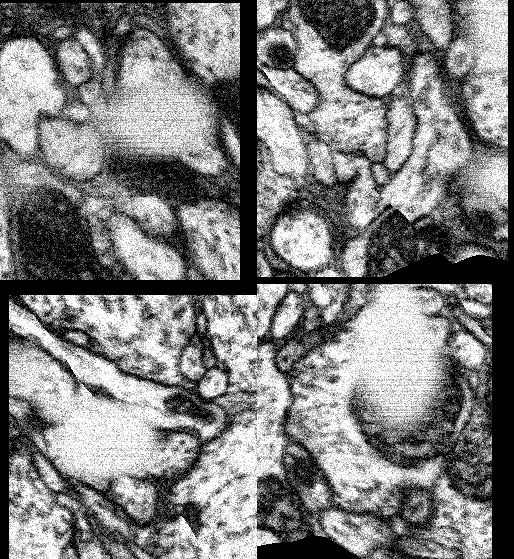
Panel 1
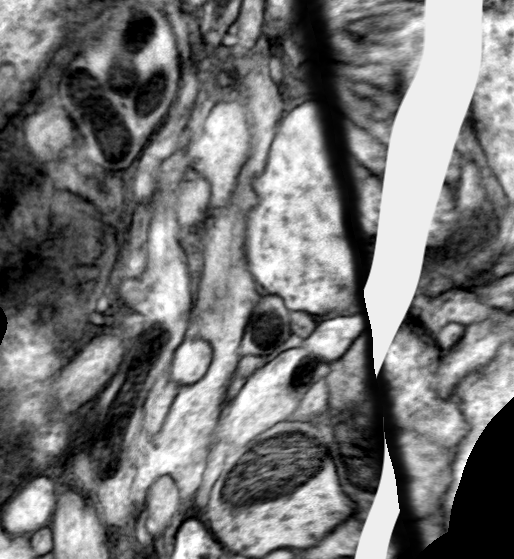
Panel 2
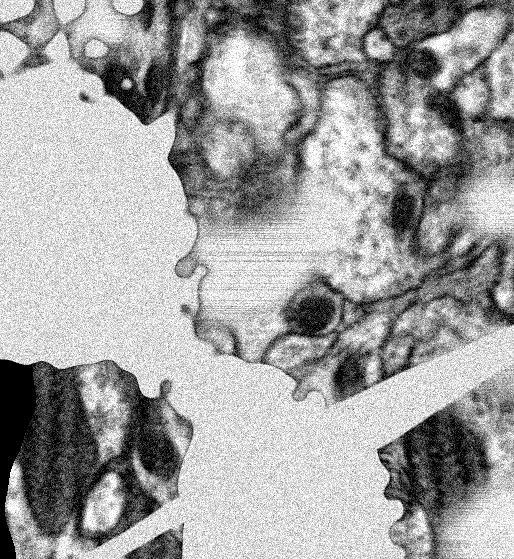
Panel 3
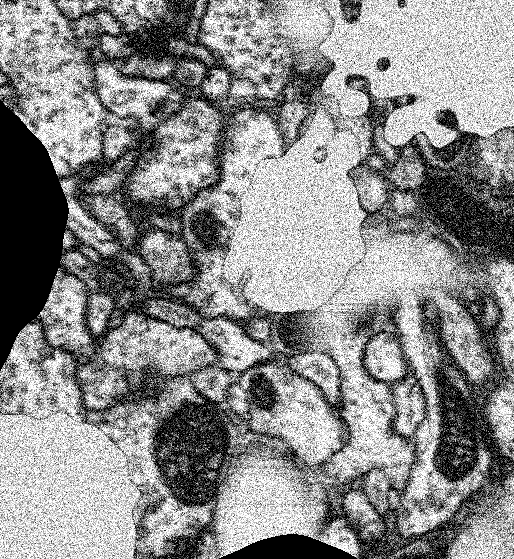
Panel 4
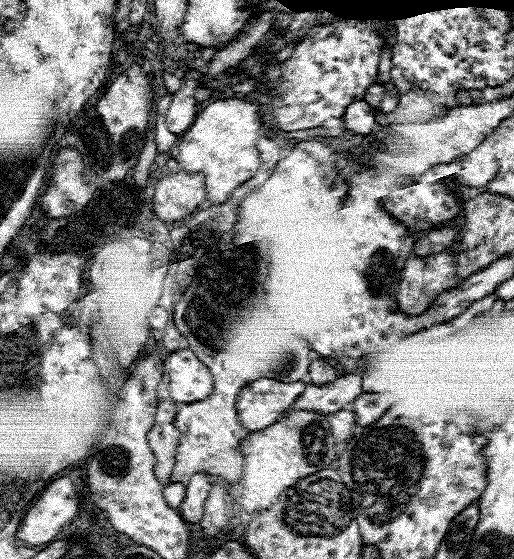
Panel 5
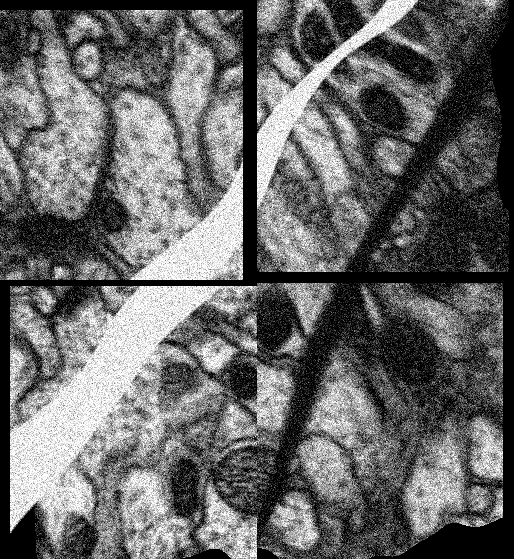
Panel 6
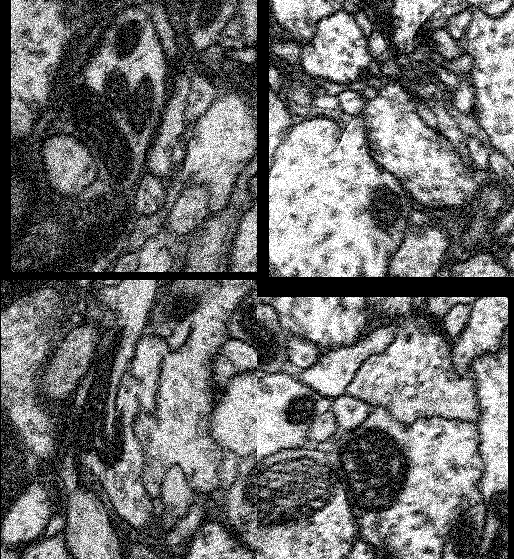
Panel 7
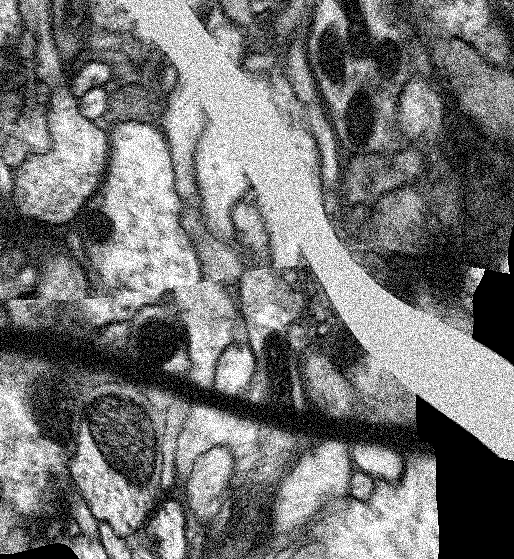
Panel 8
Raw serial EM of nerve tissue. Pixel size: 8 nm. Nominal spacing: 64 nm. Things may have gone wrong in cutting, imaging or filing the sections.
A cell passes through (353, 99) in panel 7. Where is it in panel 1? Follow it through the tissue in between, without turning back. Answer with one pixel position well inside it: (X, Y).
(213, 385)

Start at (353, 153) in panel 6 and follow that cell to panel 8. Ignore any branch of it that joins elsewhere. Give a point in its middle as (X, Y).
(327, 147)

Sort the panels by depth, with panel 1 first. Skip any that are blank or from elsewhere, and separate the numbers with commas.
1, 5, 3, 4, 7, 2, 8, 6

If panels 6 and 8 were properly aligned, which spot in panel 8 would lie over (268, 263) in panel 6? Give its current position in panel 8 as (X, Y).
(174, 304)

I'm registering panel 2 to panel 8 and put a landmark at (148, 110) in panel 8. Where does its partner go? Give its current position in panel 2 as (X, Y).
(293, 94)

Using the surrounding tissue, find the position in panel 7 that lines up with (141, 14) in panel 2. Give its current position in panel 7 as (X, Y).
(127, 17)

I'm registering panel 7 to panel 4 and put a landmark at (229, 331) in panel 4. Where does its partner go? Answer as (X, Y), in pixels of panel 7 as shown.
(335, 361)

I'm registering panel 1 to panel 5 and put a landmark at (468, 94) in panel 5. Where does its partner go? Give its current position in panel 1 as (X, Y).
(90, 338)

